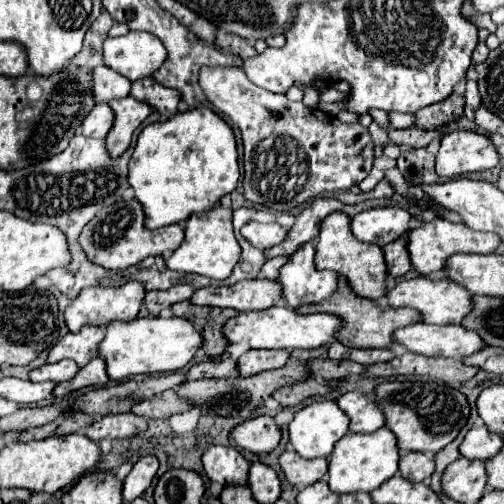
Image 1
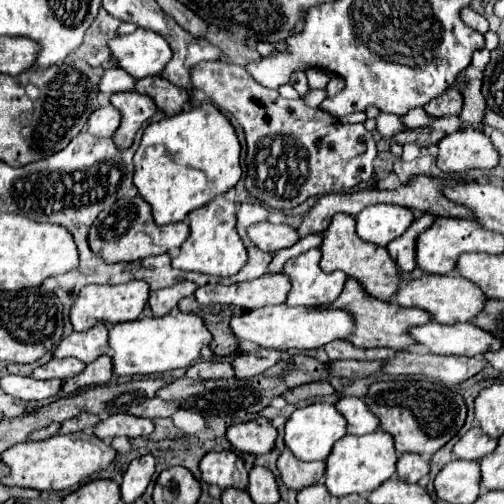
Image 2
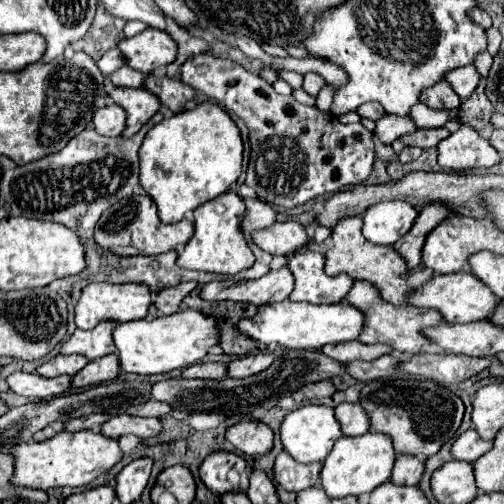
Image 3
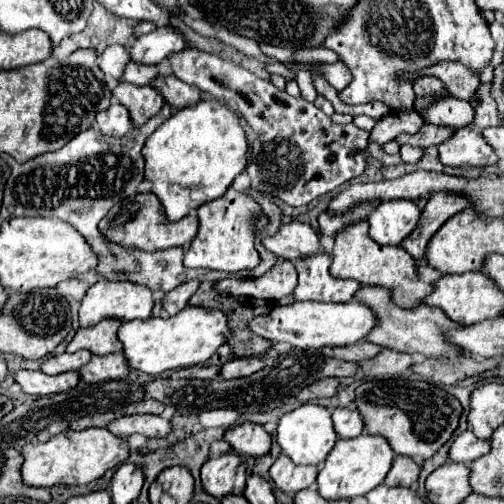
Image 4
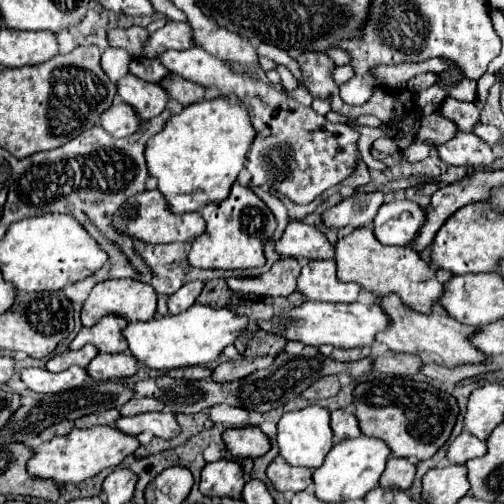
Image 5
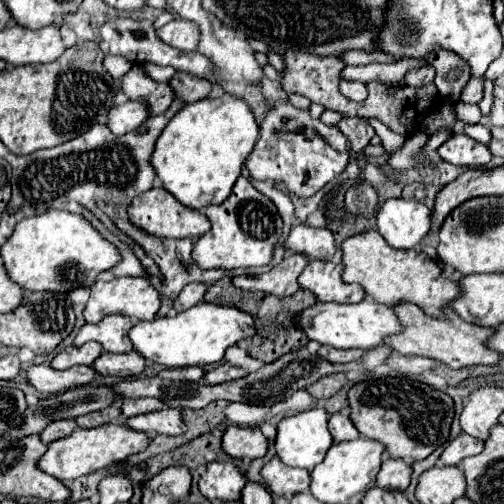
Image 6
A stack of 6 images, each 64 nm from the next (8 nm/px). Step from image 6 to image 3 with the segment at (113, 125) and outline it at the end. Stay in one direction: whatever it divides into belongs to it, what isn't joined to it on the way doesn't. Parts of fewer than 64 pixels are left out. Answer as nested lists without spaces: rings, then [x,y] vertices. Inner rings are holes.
[[[108,104],[100,110],[94,112],[94,118],[92,118],[92,128],[102,134],[102,136],[120,136],[122,130],[126,126],[126,114],[120,106],[116,104]]]

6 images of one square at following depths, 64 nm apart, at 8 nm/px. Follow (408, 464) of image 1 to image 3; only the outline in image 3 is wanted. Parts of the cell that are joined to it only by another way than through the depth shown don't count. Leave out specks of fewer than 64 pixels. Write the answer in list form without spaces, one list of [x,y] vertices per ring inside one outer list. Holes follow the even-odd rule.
[[[398,456],[390,480],[394,484],[416,486],[420,482],[422,474],[424,474],[424,462],[420,462],[418,456]]]

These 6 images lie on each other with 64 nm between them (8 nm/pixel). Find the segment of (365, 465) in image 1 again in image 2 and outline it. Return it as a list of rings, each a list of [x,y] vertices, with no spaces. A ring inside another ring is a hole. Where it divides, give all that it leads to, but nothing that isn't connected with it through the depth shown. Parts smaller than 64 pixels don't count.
[[[376,430],[364,436],[346,434],[340,438],[330,456],[326,458],[326,488],[332,496],[348,496],[348,494],[366,494],[376,490],[382,482],[394,476],[396,472],[396,450],[394,440],[388,432]]]

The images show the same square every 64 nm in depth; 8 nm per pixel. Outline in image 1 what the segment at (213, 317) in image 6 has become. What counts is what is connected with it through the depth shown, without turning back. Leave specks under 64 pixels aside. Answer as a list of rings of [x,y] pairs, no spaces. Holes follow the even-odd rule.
[[[138,318],[132,322],[112,322],[106,326],[98,356],[106,360],[110,380],[124,380],[136,374],[164,374],[184,368],[202,346],[200,332],[184,318]]]

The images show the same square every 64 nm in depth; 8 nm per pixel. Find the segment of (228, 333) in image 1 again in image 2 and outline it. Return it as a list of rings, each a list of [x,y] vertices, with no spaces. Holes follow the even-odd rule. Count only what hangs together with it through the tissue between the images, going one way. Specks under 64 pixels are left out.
[[[288,304],[256,308],[242,316],[234,316],[230,320],[230,330],[240,342],[250,340],[262,348],[274,348],[274,350],[322,348],[332,340],[344,340],[344,336],[348,336],[352,328],[354,328],[354,320],[344,310],[318,310],[318,308],[306,308],[306,306],[292,308]]]

